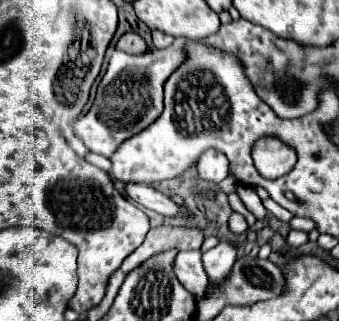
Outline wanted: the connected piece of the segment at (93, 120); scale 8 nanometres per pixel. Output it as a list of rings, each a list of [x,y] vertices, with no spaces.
[[[175,38],[175,42],[169,48],[149,50],[143,56],[129,56],[119,50],[113,52],[109,68],[99,82],[97,100],[93,102],[91,110],[73,124],[75,134],[83,140],[89,152],[109,158],[123,140],[139,134],[161,116],[163,84],[169,78],[169,74],[181,64],[183,60],[181,50],[185,42],[187,42],[185,38]]]

